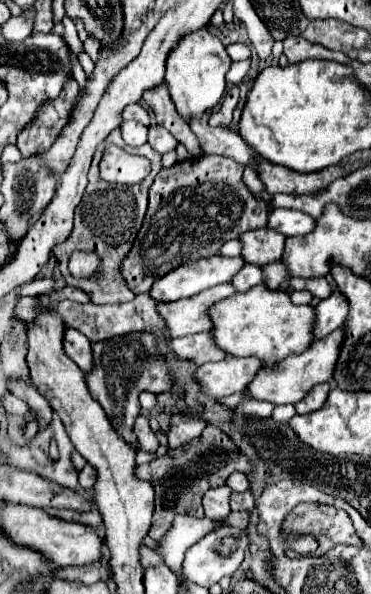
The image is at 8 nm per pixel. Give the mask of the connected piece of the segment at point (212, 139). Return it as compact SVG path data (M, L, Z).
M200 117L200 121L190 121L190 129L198 137L200 149L204 153L226 155L240 161L242 165L252 163L256 167L258 155L246 145L246 141L236 131L228 131L220 127L214 129L208 125L208 117Z

